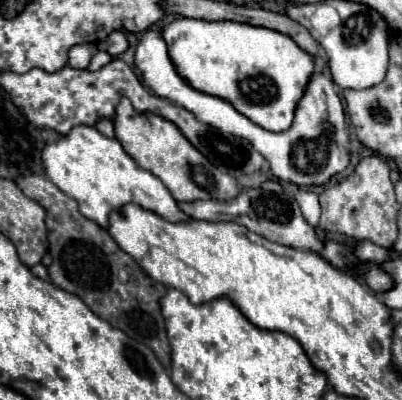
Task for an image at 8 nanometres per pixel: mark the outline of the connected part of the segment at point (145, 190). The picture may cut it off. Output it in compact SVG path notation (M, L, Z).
M74 126L60 140L46 144L42 148L42 166L46 176L70 198L78 202L78 210L100 224L102 228L108 222L108 214L112 208L124 206L128 202L136 202L146 210L156 212L158 216L180 222L190 220L182 210L178 210L176 200L168 192L168 188L148 170L136 166L136 162L124 152L118 140L106 138L94 126Z

